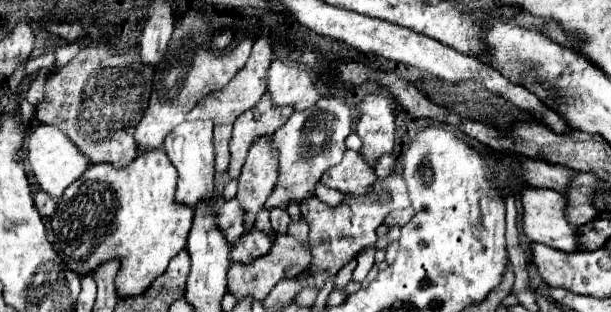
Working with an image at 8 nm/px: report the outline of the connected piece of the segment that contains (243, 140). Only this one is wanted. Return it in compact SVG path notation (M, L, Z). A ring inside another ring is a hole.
M266 95L250 111L238 117L238 121L234 123L234 133L230 141L230 151L232 151L232 159L228 167L230 177L240 175L240 169L244 165L246 153L252 141L260 135L274 133L278 127L282 127L288 121L290 113L292 113L292 107L272 105L272 99Z

